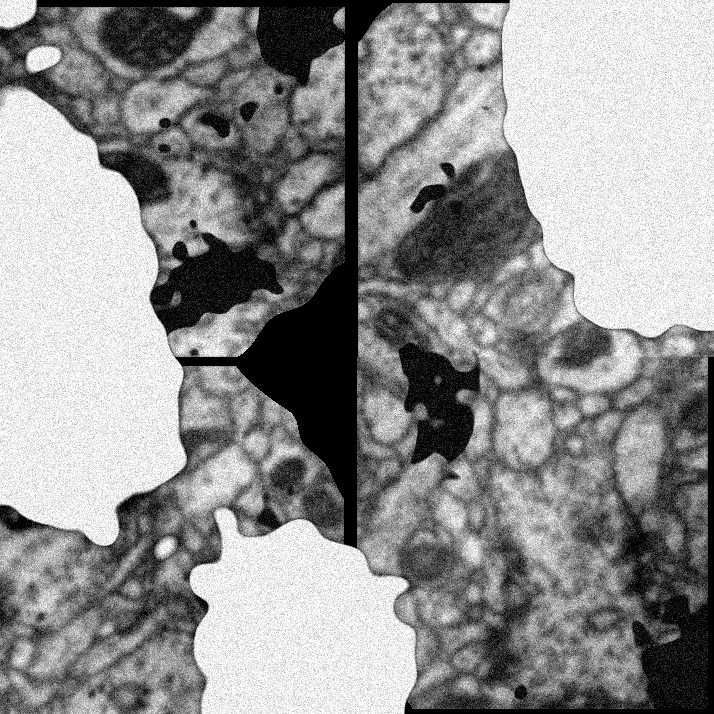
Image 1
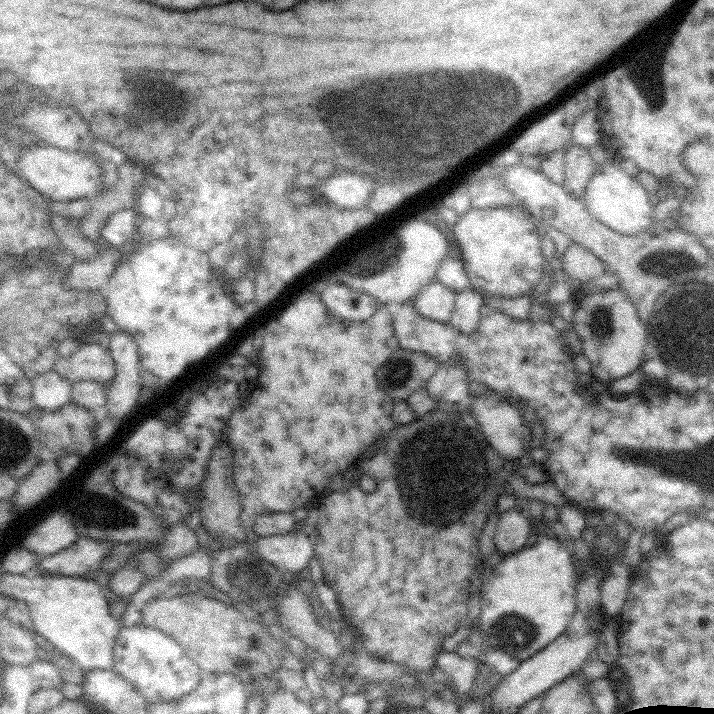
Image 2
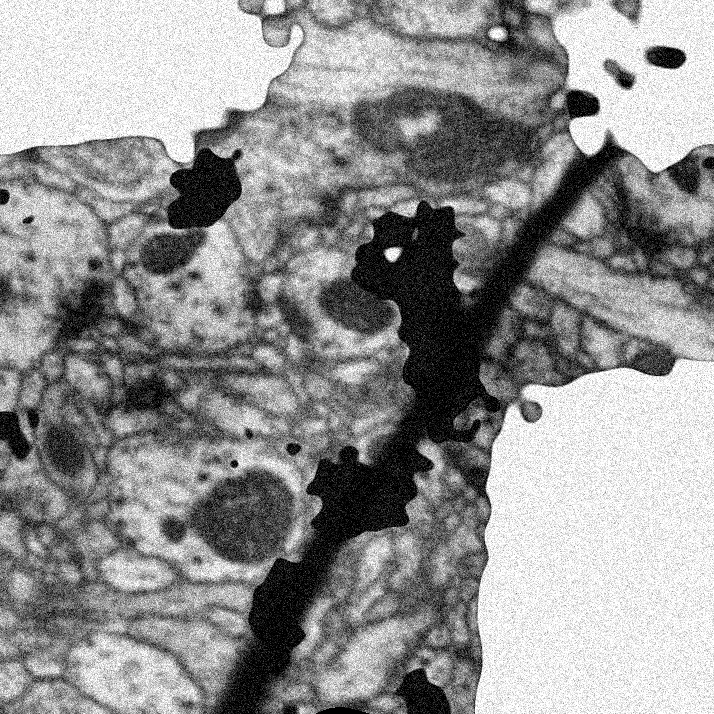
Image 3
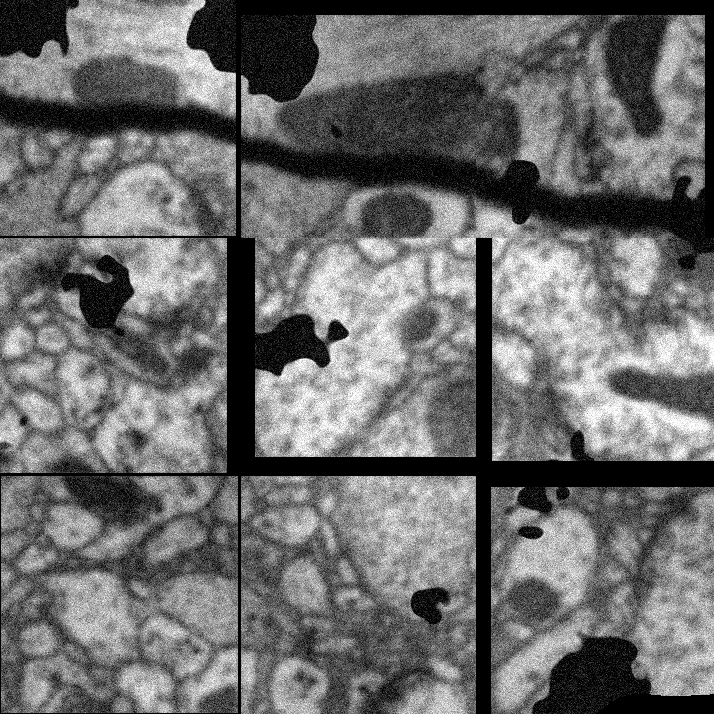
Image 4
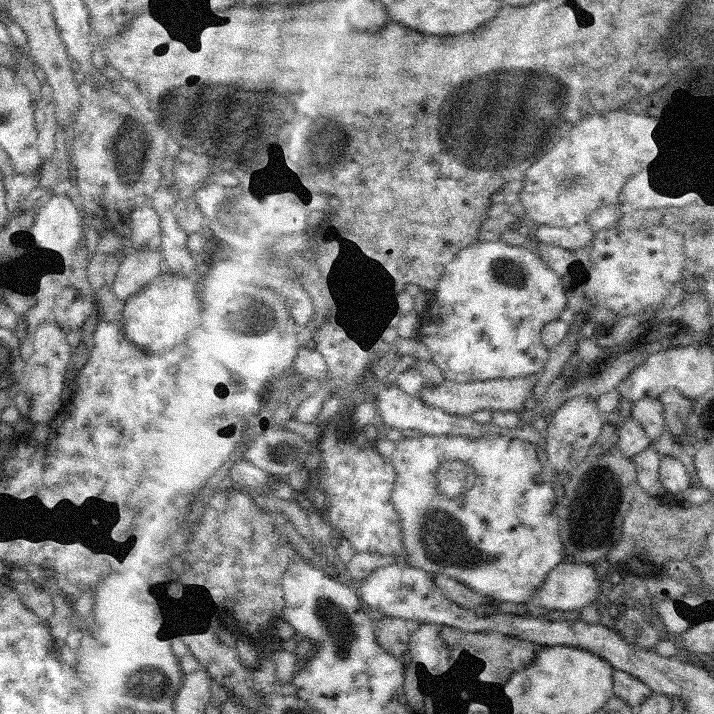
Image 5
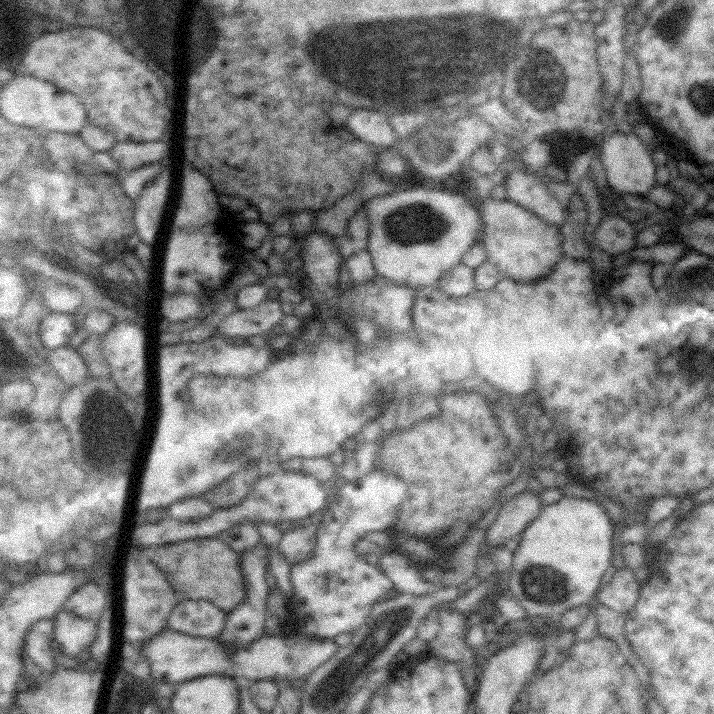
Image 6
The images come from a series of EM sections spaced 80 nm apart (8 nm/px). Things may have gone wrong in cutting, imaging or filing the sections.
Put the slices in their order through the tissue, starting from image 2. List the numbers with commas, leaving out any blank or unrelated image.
2, 4, 6, 5, 1, 3

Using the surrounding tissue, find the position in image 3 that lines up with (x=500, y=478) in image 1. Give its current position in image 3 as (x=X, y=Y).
(x=532, y=335)

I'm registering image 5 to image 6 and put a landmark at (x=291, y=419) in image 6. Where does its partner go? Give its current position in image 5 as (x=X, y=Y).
(x=390, y=521)

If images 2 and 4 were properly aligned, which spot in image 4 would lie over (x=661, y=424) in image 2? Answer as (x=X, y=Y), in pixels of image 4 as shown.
(x=679, y=351)

